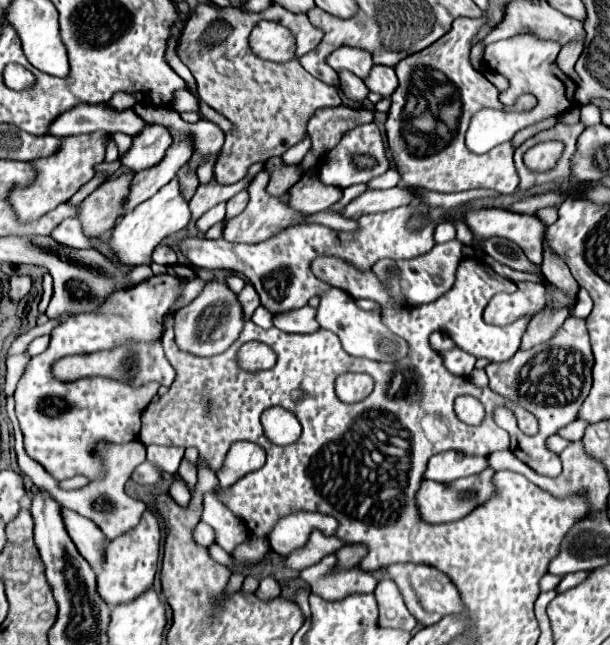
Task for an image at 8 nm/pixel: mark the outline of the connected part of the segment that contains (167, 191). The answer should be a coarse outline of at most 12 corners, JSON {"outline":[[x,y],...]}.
{"outline":[[173,178],[113,228],[123,264],[151,262],[167,236],[191,222]]}

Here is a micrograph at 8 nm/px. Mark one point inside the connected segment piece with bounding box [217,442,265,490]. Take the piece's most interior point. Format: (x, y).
(243, 457)

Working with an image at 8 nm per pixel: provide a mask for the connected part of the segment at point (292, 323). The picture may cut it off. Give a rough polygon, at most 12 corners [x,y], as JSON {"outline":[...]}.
{"outline":[[311,306],[275,316],[283,332],[309,334],[319,330]]}

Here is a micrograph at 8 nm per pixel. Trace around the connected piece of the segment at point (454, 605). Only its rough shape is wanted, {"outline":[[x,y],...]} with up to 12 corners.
{"outline":[[391,564],[389,578],[423,626],[459,616],[459,590],[437,568]]}

